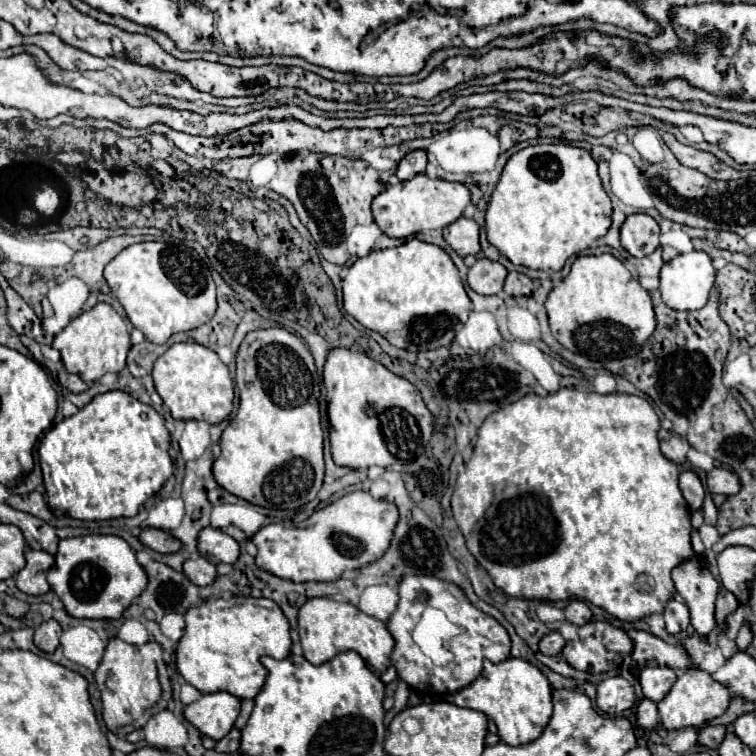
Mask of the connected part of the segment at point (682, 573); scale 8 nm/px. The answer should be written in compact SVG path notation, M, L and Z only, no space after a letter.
M694 557L672 571L676 591L690 607L690 625L700 637L708 637L716 629L714 601L720 583L714 579L712 571L702 565L702 559Z

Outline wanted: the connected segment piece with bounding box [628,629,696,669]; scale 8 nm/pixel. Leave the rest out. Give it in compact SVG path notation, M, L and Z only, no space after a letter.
M632 629L632 631L628 631L628 635L634 641L632 659L636 663L656 661L658 665L666 665L670 669L690 669L690 667L696 667L682 645L670 645L670 643L662 641L660 637L648 633L648 631Z

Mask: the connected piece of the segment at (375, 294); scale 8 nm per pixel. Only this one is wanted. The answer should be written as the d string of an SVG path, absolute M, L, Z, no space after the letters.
M418 239L358 259L348 269L342 293L344 309L358 323L406 351L430 351L450 345L472 307L448 253Z

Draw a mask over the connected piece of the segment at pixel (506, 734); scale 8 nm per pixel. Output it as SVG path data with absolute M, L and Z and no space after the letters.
M508 657L502 663L492 663L484 659L482 673L466 687L456 691L450 701L458 707L470 707L476 711L486 713L498 727L498 737L516 747L534 741L540 737L542 729L546 727L552 715L552 687L548 679L542 675L538 667L528 661Z

